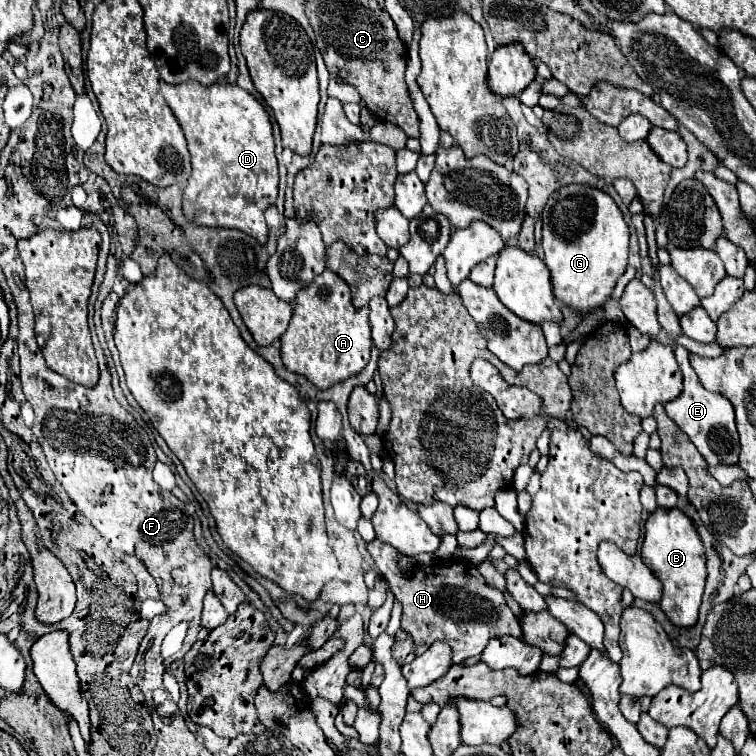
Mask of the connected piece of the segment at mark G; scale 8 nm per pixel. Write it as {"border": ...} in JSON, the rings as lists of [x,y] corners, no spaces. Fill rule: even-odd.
{"border":[[[578,185],[556,191],[542,211],[544,263],[552,275],[556,299],[580,313],[602,307],[626,271],[628,241],[628,225],[610,195]]]}

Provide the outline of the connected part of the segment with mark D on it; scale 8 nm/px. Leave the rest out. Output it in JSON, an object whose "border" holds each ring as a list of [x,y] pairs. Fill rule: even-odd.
{"border":[[[160,83],[160,93],[184,129],[192,155],[192,175],[182,193],[188,221],[206,227],[238,229],[266,245],[264,213],[278,197],[278,165],[274,157],[272,125],[266,109],[238,85]]]}

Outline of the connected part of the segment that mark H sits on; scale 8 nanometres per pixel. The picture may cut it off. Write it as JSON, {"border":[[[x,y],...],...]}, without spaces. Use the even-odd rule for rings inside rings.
{"border":[[[374,539],[366,549],[372,555],[378,573],[386,579],[396,601],[402,605],[402,629],[412,635],[416,655],[424,653],[434,641],[446,641],[452,647],[452,663],[462,663],[468,657],[480,655],[492,637],[522,635],[514,613],[504,603],[502,591],[486,585],[482,575],[478,575],[476,565],[468,561],[444,563],[438,569],[414,565],[410,575],[406,575],[398,565],[400,555],[394,547]]]}

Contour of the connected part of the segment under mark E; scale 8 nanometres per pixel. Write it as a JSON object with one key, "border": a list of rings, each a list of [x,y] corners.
{"border":[[[676,347],[674,355],[680,365],[680,371],[684,375],[684,389],[674,401],[668,401],[664,405],[668,417],[690,437],[690,441],[696,445],[696,449],[704,455],[704,459],[710,465],[738,463],[740,443],[738,443],[738,431],[736,431],[732,403],[722,393],[714,393],[714,391],[708,391],[702,387],[698,375],[694,373],[694,369],[690,365],[690,359],[688,359],[690,353],[684,347]]]}

